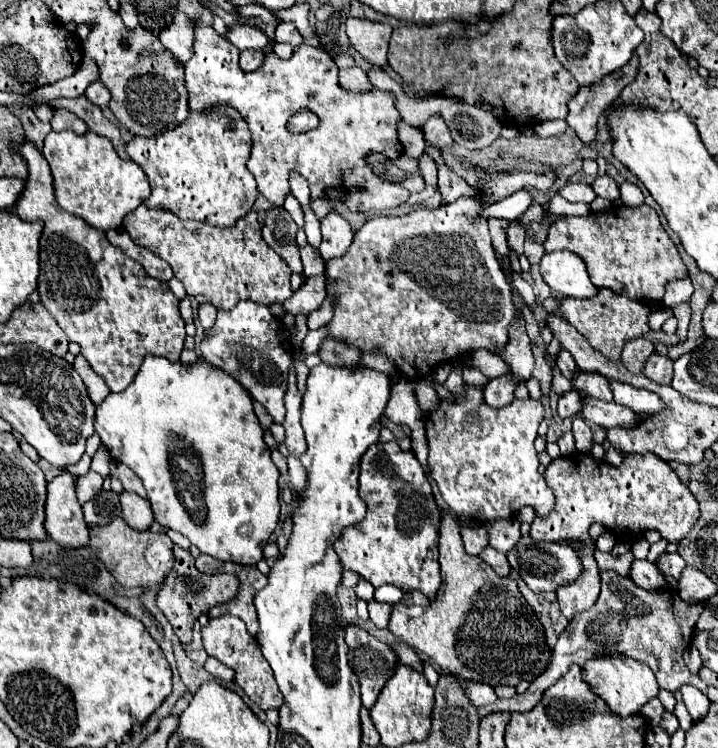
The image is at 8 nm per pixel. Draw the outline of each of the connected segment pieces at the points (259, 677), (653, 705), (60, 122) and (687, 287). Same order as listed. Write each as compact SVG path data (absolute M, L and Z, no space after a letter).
M236 616L210 618L208 624L202 626L200 632L202 632L202 644L208 652L208 656L214 656L216 660L220 660L222 664L226 664L228 668L232 668L236 672L234 684L238 684L252 702L256 702L262 710L270 710L270 708L278 710L284 704L284 698L282 698L282 692L278 690L272 668L264 660L256 638L248 634L246 624L240 618L236 618Z
M658 697L653 698L649 702L647 702L640 710L640 713L648 719L649 723L652 726L658 725L662 719L662 715L664 712L664 707L662 703L658 699Z
M64 108L54 110L54 118L52 118L50 124L52 124L54 130L74 130L76 134L86 134L88 132L86 122L80 120L76 114L64 110Z
M690 278L674 280L666 288L666 298L674 298L674 304L682 304L682 302L688 302L690 300L692 292L694 292L694 286L692 286Z

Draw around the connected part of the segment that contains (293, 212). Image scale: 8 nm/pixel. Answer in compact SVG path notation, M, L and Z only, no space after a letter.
M288 196L286 202L284 202L284 208L288 210L288 214L296 220L296 224L302 228L304 226L304 214L302 214L302 208L300 208L300 202L294 198L294 196Z

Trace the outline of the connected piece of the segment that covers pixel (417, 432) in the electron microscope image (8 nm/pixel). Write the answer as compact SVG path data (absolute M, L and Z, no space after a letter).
M402 378L392 390L390 390L390 400L386 404L386 414L388 420L396 424L406 424L412 430L412 452L422 464L424 472L430 474L428 466L428 450L426 450L426 430L424 430L424 414L418 408L416 396L414 396L414 382Z

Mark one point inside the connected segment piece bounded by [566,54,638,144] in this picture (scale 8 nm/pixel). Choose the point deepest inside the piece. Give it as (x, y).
(590, 101)

